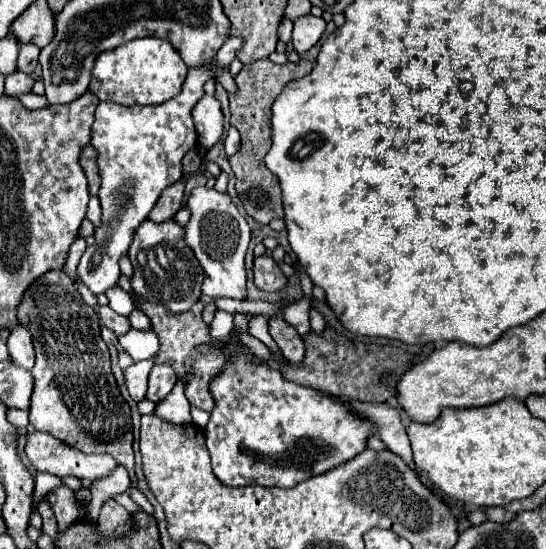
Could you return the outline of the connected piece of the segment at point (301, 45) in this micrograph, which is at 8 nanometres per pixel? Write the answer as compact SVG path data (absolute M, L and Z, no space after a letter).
M300 17L294 21L294 29L292 29L292 45L298 53L306 53L310 47L314 47L318 43L318 39L322 37L326 29L326 21L322 17Z

